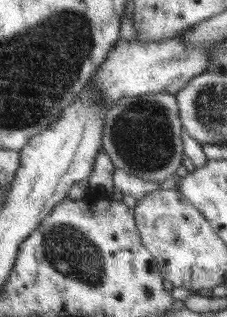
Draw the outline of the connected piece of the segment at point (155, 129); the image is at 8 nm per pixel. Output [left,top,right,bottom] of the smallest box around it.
[102,92,183,182]

